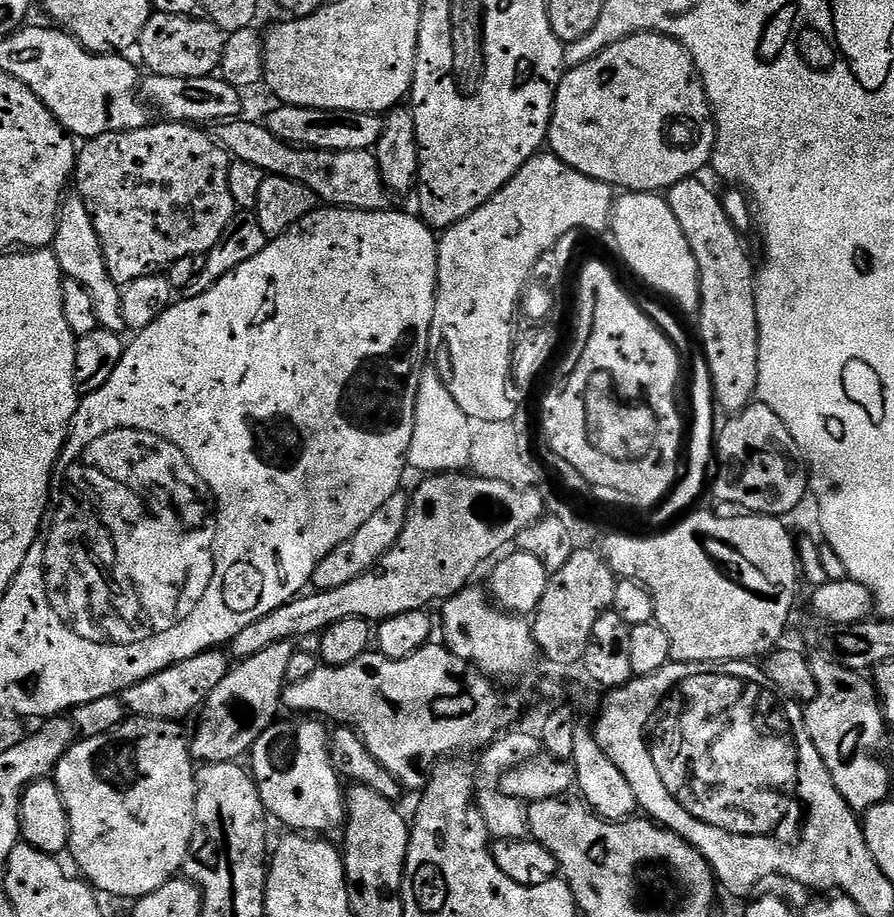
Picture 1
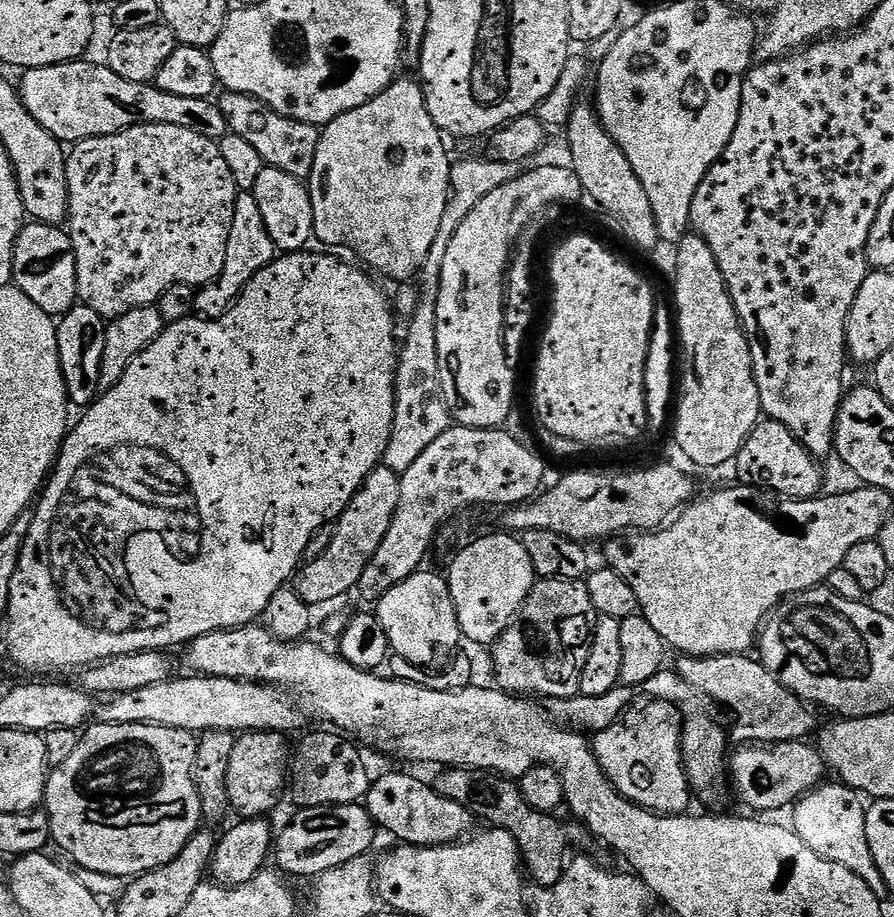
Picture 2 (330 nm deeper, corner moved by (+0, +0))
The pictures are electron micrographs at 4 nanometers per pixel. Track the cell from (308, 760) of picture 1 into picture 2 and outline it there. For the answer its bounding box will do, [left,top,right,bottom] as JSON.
[274,804,374,878]

